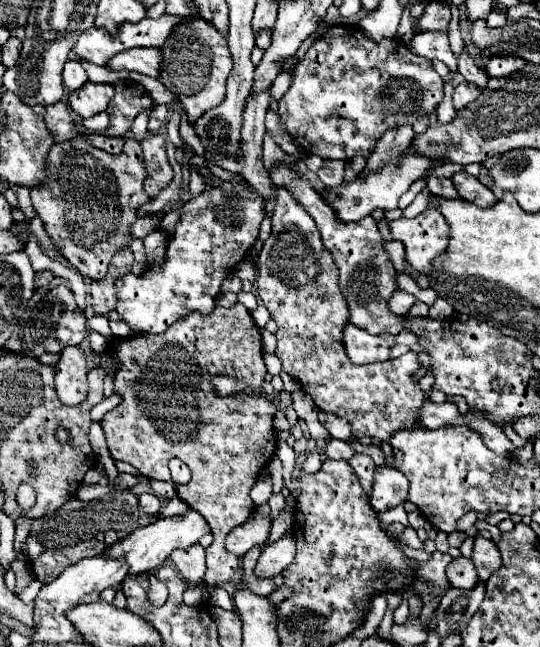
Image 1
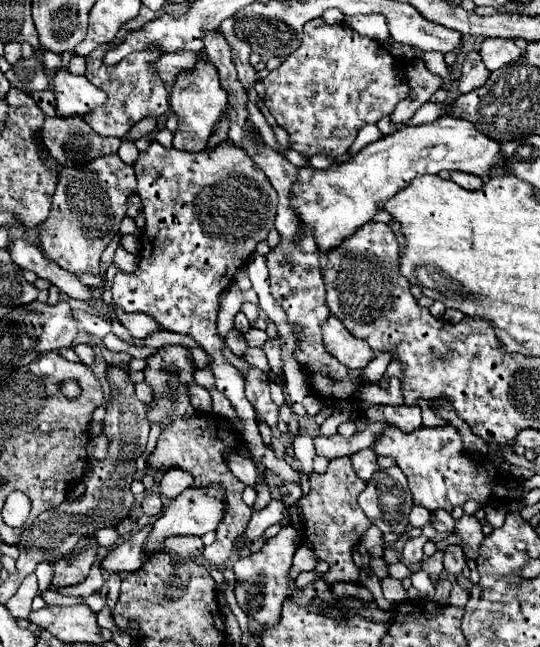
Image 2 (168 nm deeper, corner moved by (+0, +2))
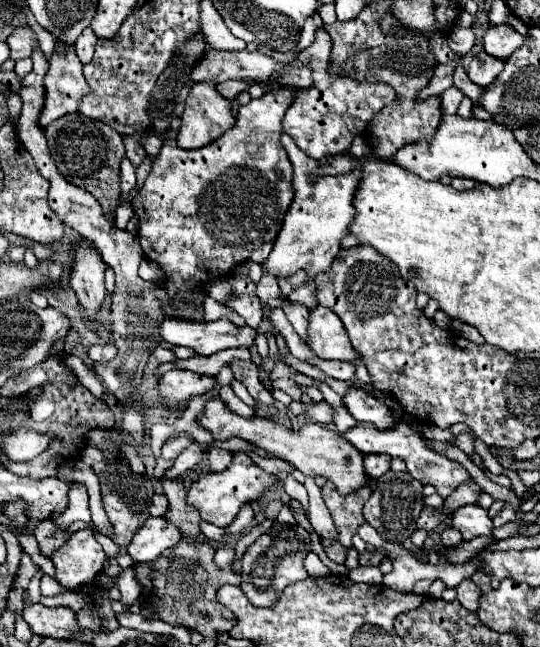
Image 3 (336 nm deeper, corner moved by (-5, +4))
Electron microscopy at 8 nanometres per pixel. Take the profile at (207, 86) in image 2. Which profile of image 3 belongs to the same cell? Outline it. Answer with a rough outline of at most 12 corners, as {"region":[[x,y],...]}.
{"region":[[216,84],[192,86],[178,146],[202,148],[234,126]]}

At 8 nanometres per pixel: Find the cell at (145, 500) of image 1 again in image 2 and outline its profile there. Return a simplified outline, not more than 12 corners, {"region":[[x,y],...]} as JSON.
{"region":[[147,494],[141,508],[147,516],[163,510],[157,494]]}

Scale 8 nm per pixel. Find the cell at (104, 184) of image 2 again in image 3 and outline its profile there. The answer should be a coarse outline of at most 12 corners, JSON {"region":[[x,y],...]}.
{"region":[[88,240],[76,246],[70,274],[86,320],[104,304],[104,260]]}

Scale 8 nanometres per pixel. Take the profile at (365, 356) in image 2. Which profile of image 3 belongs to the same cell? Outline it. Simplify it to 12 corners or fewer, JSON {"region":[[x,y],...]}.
{"region":[[310,310],[306,344],[322,360],[358,360],[340,318]]}

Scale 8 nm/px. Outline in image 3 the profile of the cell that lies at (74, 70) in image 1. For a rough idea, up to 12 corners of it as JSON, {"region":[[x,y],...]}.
{"region":[[90,28],[74,44],[82,64],[92,60],[98,36]]}

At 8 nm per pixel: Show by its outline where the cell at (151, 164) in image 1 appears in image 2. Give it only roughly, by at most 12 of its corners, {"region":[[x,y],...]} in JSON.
{"region":[[245,150],[137,158],[139,266],[113,302],[209,354],[251,458],[265,448],[221,354],[219,296],[267,238],[277,192]]}

